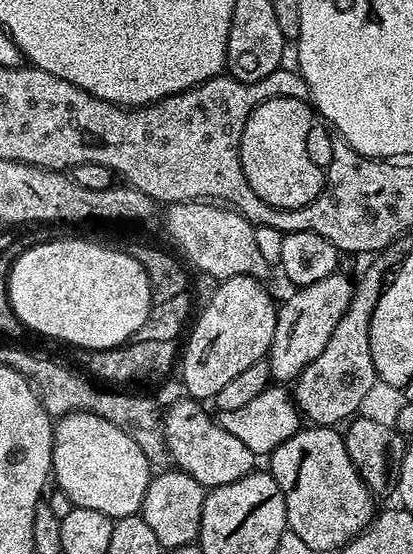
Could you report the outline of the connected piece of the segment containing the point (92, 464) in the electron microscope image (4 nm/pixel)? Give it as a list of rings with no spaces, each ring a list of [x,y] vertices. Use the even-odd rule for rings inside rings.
[[[76,411],[55,420],[52,432],[52,474],[72,507],[106,513],[113,521],[137,514],[154,474],[153,464],[133,438],[104,417]]]

